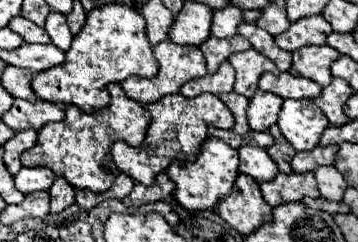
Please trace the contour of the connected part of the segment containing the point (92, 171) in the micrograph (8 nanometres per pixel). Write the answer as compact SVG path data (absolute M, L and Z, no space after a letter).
M109 84L111 106L103 108L97 114L87 114L77 106L65 108L65 120L45 124L39 130L37 144L21 154L23 166L47 166L57 176L65 176L65 180L73 188L87 188L93 192L105 192L113 180L119 176L119 168L111 158L111 144L117 140L127 142L129 146L139 146L145 138L145 132L151 124L151 114L141 104L133 102L125 96L119 84Z

